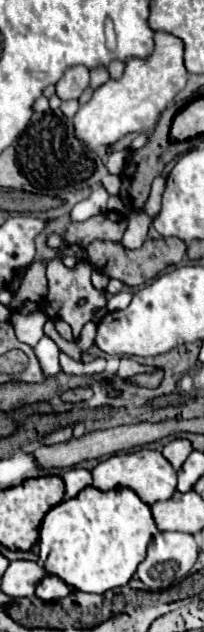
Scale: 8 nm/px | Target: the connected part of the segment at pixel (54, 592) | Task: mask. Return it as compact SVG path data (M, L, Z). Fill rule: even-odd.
M46 574L40 584L36 586L36 596L40 600L46 600L46 602L52 602L52 600L60 600L64 596L68 596L70 588L64 586L64 580L52 576L52 574Z

